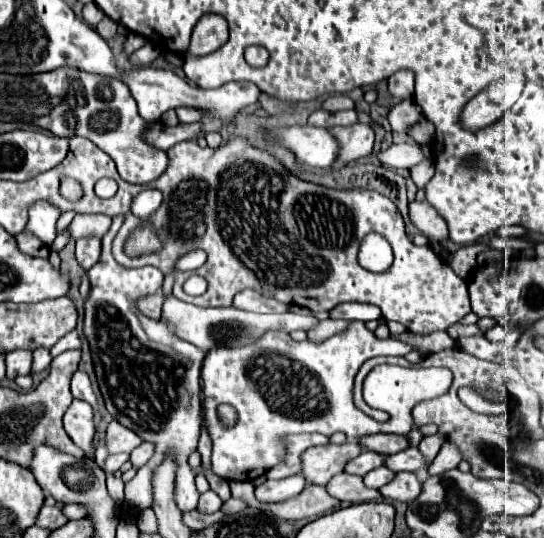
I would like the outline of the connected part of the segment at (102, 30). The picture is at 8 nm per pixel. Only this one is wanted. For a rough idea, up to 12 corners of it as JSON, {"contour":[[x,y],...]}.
{"contour":[[104,17],[96,25],[104,39],[116,35],[116,25],[112,19]]}

